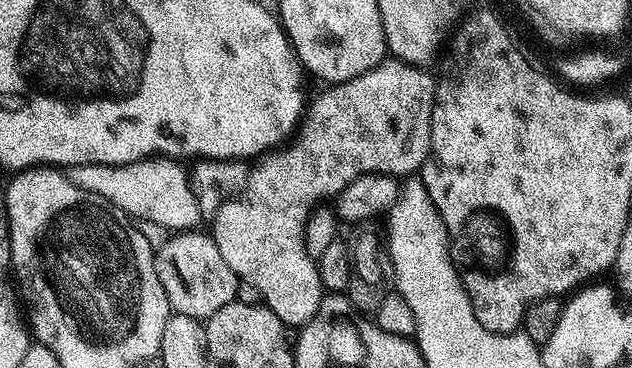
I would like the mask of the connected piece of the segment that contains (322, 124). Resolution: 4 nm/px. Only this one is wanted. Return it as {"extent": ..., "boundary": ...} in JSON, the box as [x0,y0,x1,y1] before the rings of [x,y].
{"extent":[209,60,436,328],"boundary":[[[387,60],[384,61],[383,65],[365,72],[361,76],[353,76],[353,80],[337,82],[330,88],[324,89],[327,91],[324,94],[317,95],[312,102],[310,99],[309,105],[303,110],[301,121],[298,123],[293,137],[286,143],[288,146],[284,150],[281,150],[282,148],[275,148],[270,152],[264,153],[254,163],[256,166],[252,165],[250,167],[247,175],[247,185],[235,194],[234,197],[227,199],[226,202],[222,202],[210,219],[210,222],[212,222],[211,227],[209,227],[209,233],[214,238],[217,248],[221,248],[221,256],[225,256],[225,264],[229,264],[229,268],[233,268],[233,272],[239,277],[240,282],[253,284],[253,288],[257,288],[257,292],[261,292],[261,296],[263,297],[262,305],[268,306],[283,321],[284,327],[292,328],[291,326],[295,326],[294,328],[302,328],[306,326],[307,321],[315,317],[315,313],[319,310],[319,302],[325,296],[325,287],[323,281],[319,278],[319,267],[316,259],[312,258],[310,252],[307,251],[307,220],[311,217],[316,207],[318,207],[315,205],[322,198],[328,197],[327,199],[330,199],[332,196],[339,194],[350,182],[357,180],[357,176],[361,176],[362,174],[414,175],[422,167],[423,161],[426,160],[428,154],[430,154],[431,109],[435,103],[436,79],[434,77],[430,78],[426,74],[427,72],[426,69],[418,66],[409,66],[406,62]]]}

